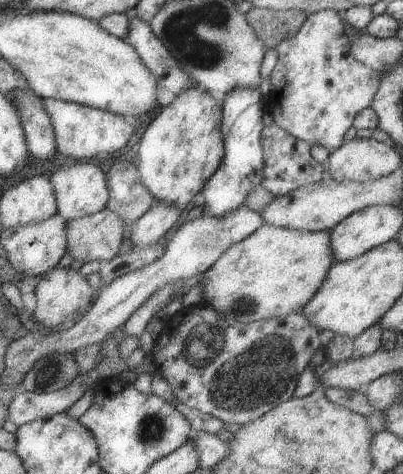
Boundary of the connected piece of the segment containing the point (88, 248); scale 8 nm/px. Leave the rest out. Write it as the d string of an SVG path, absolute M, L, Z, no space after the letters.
M106 207L65 225L67 254L83 264L88 261L108 262L121 251L127 224Z

